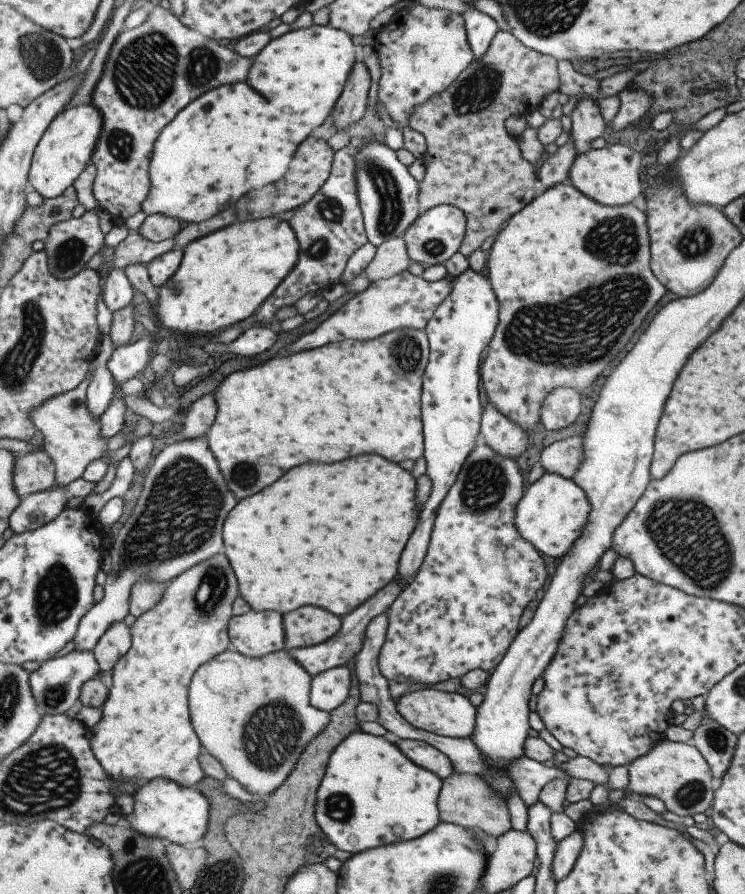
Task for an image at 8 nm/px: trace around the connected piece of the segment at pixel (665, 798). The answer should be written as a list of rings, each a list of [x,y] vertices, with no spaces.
[[[663,738],[655,743],[643,756],[632,760],[628,765],[628,786],[631,794],[654,796],[663,802],[666,810],[677,816],[693,816],[705,812],[714,797],[715,779],[710,776],[710,770],[702,754],[691,743],[680,743]]]

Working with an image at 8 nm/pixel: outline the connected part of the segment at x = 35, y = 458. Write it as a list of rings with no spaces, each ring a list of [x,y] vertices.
[[[33,451],[17,458],[15,467],[15,486],[22,499],[57,487],[54,459],[46,451]]]

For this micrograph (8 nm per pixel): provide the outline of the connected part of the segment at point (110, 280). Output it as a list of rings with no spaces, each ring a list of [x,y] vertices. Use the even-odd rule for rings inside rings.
[[[115,269],[110,272],[104,284],[102,300],[112,314],[128,307],[135,298],[135,289],[126,271]]]

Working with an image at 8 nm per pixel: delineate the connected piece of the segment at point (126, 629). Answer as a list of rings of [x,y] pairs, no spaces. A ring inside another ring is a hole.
[[[125,622],[116,623],[109,629],[94,648],[101,673],[113,672],[118,660],[123,658],[132,647],[131,627]]]

